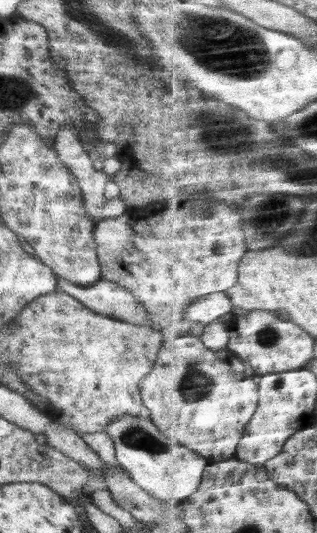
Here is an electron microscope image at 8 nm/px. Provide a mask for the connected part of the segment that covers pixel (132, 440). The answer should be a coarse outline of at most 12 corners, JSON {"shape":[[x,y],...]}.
{"shape":[[148,417],[106,426],[142,490],[174,506],[198,492],[207,459]]}

